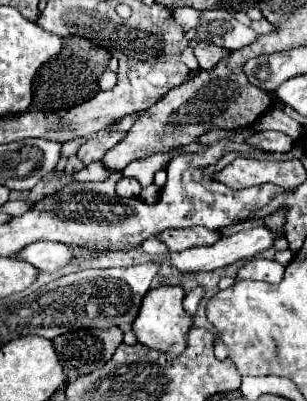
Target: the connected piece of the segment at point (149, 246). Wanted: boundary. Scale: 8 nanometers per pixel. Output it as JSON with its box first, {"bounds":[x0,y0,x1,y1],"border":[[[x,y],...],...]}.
{"bounds":[141,237,167,255],"border":[[[151,237],[151,239],[143,241],[141,249],[143,249],[145,253],[151,253],[151,255],[161,255],[161,253],[167,253],[167,245],[163,245],[157,237]]]}

